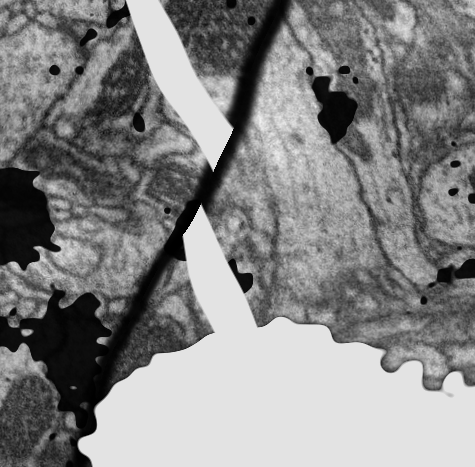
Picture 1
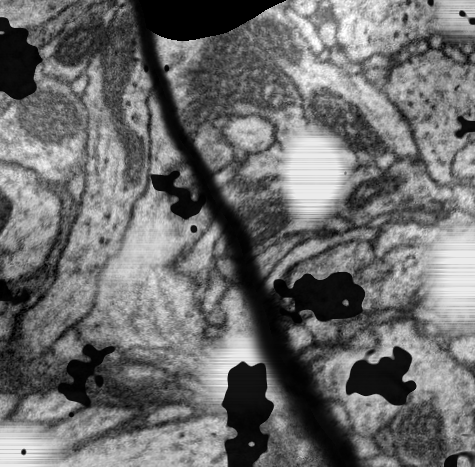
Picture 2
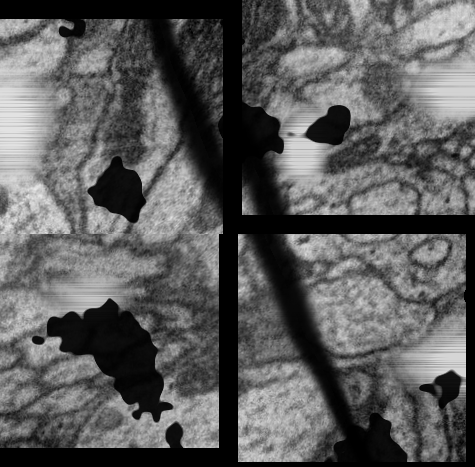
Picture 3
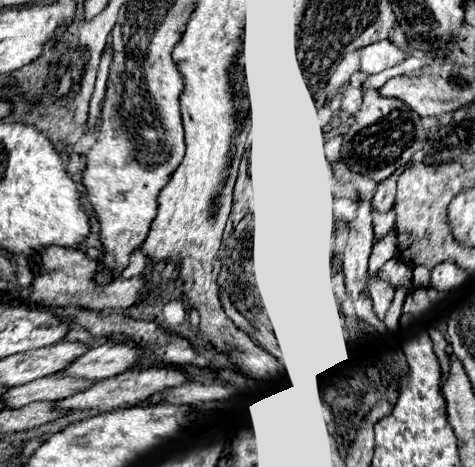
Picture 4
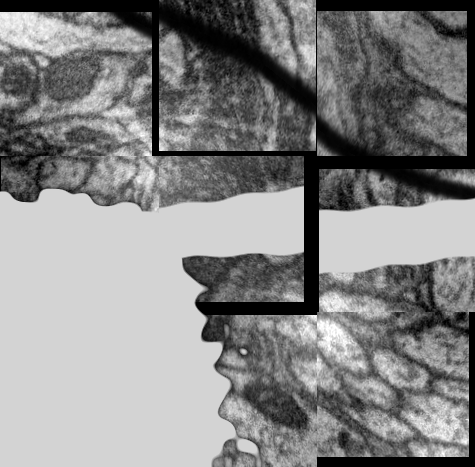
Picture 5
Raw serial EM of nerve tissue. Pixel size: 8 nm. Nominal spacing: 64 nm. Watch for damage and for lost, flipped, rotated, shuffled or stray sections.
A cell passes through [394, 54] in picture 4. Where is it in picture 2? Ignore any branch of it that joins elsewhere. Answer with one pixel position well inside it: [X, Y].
[251, 134]

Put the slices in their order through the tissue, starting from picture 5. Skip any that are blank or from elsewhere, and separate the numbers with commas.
5, 3, 4, 1, 2

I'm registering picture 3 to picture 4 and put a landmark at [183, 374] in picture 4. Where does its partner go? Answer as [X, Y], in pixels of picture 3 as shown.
[177, 344]

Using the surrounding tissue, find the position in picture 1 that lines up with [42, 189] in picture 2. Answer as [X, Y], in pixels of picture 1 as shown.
[443, 164]

